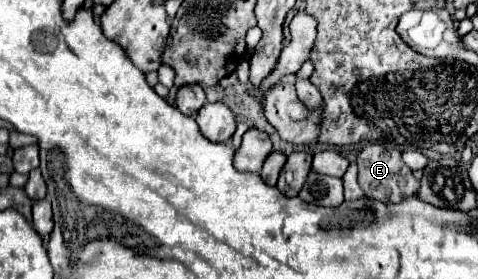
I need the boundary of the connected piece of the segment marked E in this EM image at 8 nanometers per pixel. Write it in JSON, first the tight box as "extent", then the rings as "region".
{"extent":[357,143,419,203],"region":[[[379,143],[367,145],[359,157],[357,157],[357,167],[359,167],[359,183],[365,189],[365,195],[383,203],[399,203],[409,195],[415,195],[419,189],[419,181],[413,177],[411,169],[401,161],[401,153],[397,149],[387,149]]]}

